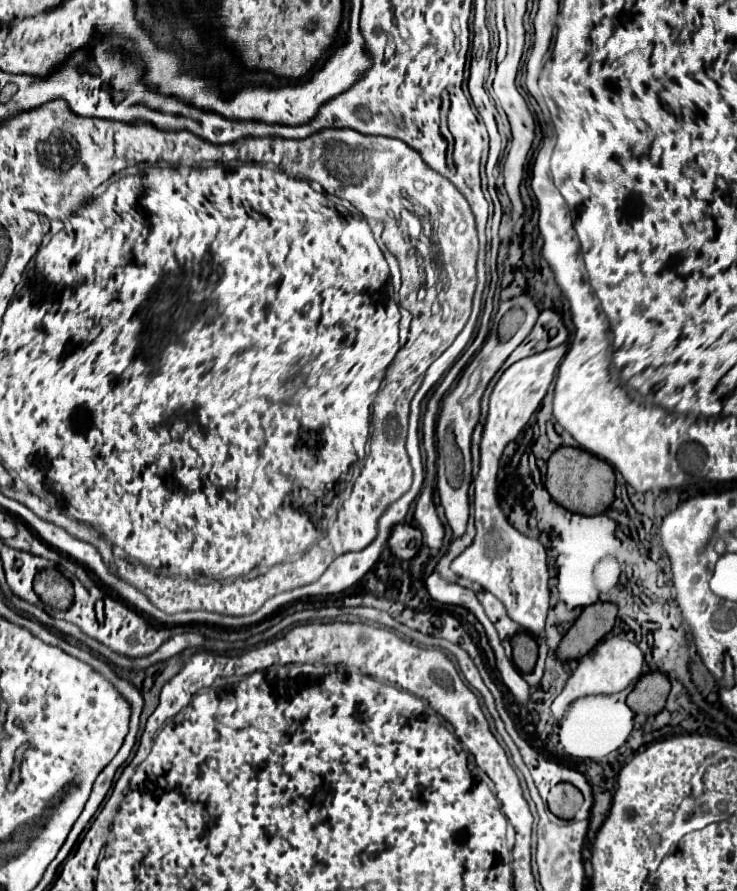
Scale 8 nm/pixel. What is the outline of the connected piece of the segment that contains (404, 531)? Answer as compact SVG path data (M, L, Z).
M408 523L396 525L388 539L388 547L392 555L398 557L400 561L410 561L418 553L420 545L422 545L422 533Z

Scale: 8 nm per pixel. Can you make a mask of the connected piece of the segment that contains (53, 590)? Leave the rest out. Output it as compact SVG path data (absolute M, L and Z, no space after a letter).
M44 569L34 579L34 591L42 603L50 609L68 611L74 601L72 581L66 579L58 569Z

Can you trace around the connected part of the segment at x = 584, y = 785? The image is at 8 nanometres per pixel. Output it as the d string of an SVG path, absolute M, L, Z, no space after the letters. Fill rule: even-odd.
M564 767L564 775L568 775L568 781L560 781L560 783L571 783L577 787L583 794L584 802L593 802L593 791L591 785L588 785L586 777L582 773L578 773L576 769L570 769L570 767Z

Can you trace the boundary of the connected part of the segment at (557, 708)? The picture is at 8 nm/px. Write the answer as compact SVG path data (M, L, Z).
M608 637L604 643L600 643L594 651L594 655L586 655L582 663L576 667L576 671L570 675L564 691L554 699L552 703L552 713L556 719L564 715L564 711L578 699L586 695L600 695L600 693L618 693L624 691L632 685L638 683L638 679L644 673L644 653L640 647L632 641L618 639L618 637Z

